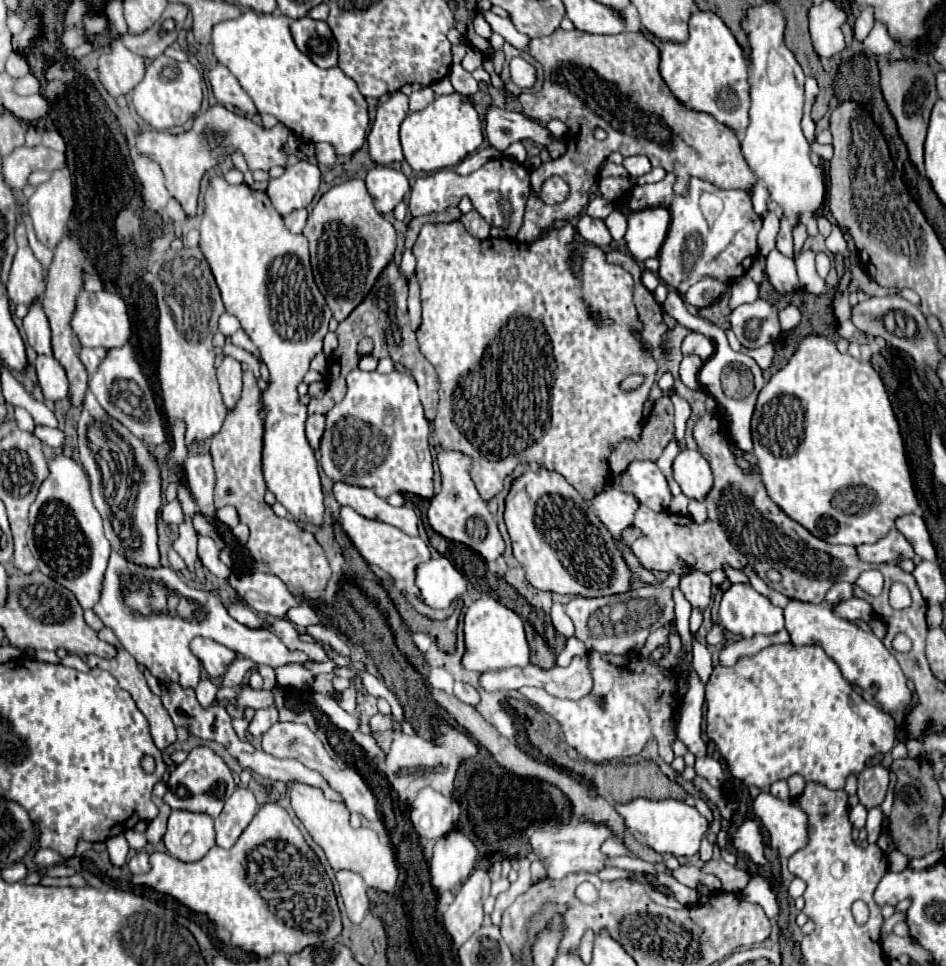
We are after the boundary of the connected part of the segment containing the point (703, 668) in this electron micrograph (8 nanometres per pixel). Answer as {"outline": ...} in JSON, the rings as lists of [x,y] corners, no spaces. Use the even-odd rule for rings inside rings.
{"outline":[[[691,635],[691,645],[693,645],[693,649],[697,649],[697,655],[693,655],[693,661],[691,661],[691,663],[693,663],[693,669],[697,671],[697,675],[699,675],[701,681],[705,683],[705,681],[709,679],[711,671],[713,671],[711,653],[709,653],[709,649],[707,649],[703,643],[697,641],[695,635]]]}

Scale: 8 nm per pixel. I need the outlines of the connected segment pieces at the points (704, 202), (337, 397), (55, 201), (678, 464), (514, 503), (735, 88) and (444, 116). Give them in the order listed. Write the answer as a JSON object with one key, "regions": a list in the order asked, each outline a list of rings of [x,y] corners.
{"regions":[[[[667,173],[667,177],[663,181],[659,181],[659,183],[635,185],[627,193],[627,203],[631,205],[631,209],[637,207],[635,203],[645,203],[643,207],[665,207],[669,211],[669,215],[671,215],[667,239],[665,239],[663,249],[661,249],[659,277],[669,287],[675,287],[681,297],[685,295],[685,291],[691,285],[695,285],[697,281],[701,281],[705,275],[713,275],[721,283],[731,283],[731,281],[743,277],[747,273],[747,269],[751,267],[753,259],[757,257],[757,233],[761,229],[761,217],[753,211],[751,197],[745,191],[739,191],[739,189],[729,189],[729,191],[717,189],[713,183],[701,181],[697,177],[691,177],[689,179],[687,197],[677,197],[673,193],[671,179],[675,179],[675,175],[673,173]]],[[[391,263],[385,273],[377,279],[377,285],[373,287],[373,293],[369,293],[369,297],[345,319],[339,323],[337,327],[337,339],[339,339],[339,347],[335,349],[335,353],[329,357],[329,385],[327,385],[327,393],[321,399],[311,399],[309,403],[309,413],[321,413],[325,415],[329,409],[333,409],[347,393],[347,385],[345,385],[345,377],[355,369],[355,365],[361,359],[361,353],[357,351],[357,345],[363,337],[371,337],[373,339],[373,353],[371,357],[381,359],[381,357],[389,357],[401,365],[405,365],[411,375],[415,377],[415,381],[419,383],[421,389],[421,403],[425,409],[425,417],[429,421],[433,421],[435,413],[437,413],[437,401],[439,401],[439,379],[437,373],[433,369],[433,365],[421,357],[419,361],[419,343],[415,337],[415,331],[409,325],[409,317],[407,317],[407,283],[401,279],[399,269],[395,263]]],[[[67,167],[55,169],[49,181],[41,183],[29,197],[29,217],[37,239],[49,249],[65,235],[65,223],[73,211],[73,183]]],[[[683,449],[673,461],[673,479],[691,499],[705,501],[713,487],[713,475],[707,459],[695,449]]],[[[539,469],[527,471],[519,479],[515,479],[505,499],[505,525],[513,543],[513,555],[527,571],[527,581],[535,589],[551,593],[571,593],[581,597],[607,597],[631,589],[633,573],[629,571],[619,547],[615,545],[613,535],[589,509],[579,491],[569,485],[559,473]]],[[[693,11],[689,19],[689,39],[683,43],[663,41],[661,65],[663,81],[673,95],[695,111],[707,111],[733,131],[749,125],[749,83],[747,61],[727,25],[711,11]]],[[[451,93],[443,97],[435,97],[431,105],[421,111],[409,113],[401,123],[401,145],[407,163],[413,171],[437,171],[443,167],[453,167],[463,161],[467,155],[475,153],[483,143],[483,127],[479,113],[475,111],[473,103],[461,95]]]]}

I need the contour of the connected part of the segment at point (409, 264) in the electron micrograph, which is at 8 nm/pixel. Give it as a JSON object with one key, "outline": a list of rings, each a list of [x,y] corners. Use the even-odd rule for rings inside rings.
{"outline":[[[405,251],[403,261],[401,261],[399,269],[401,269],[403,279],[405,279],[405,281],[409,281],[409,277],[415,273],[415,257],[413,257],[413,253],[411,253],[411,251]]]}

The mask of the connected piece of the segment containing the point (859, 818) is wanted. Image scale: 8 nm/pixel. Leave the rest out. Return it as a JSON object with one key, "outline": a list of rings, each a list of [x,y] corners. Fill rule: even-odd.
{"outline":[[[859,803],[859,805],[855,805],[851,809],[851,823],[853,823],[853,827],[863,829],[865,827],[865,821],[867,821],[867,809]]]}

